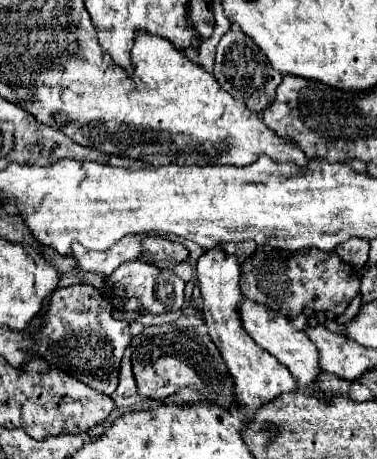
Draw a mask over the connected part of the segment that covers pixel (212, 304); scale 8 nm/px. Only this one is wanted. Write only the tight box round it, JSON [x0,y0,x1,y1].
[198,249,298,425]

